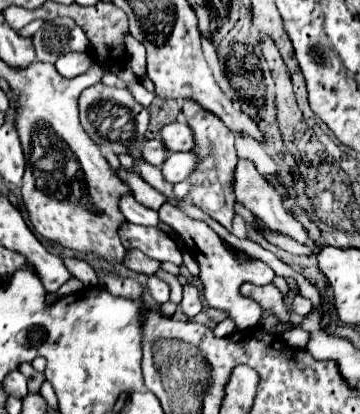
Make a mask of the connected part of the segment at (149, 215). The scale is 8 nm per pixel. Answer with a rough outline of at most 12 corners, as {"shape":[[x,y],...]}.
{"shape":[[131,194],[119,198],[125,220],[157,226],[157,212],[141,206]]}

